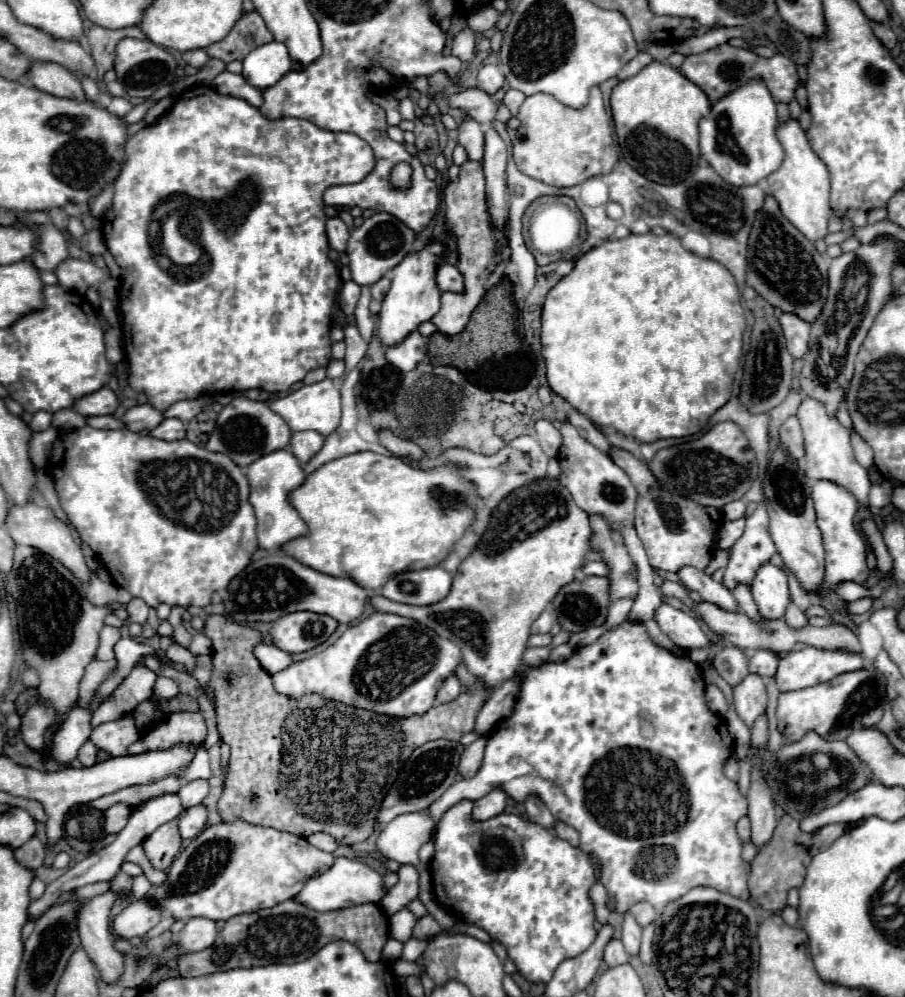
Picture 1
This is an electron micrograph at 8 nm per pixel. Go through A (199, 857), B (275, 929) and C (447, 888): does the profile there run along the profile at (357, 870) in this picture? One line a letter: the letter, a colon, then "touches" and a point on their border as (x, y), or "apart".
A: touches (313, 877)
B: touches (334, 909)
C: apart

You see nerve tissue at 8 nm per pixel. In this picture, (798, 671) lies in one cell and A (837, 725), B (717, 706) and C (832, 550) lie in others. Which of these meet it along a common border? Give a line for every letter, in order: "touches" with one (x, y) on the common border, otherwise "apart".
A: touches (823, 681)
B: apart
C: apart

